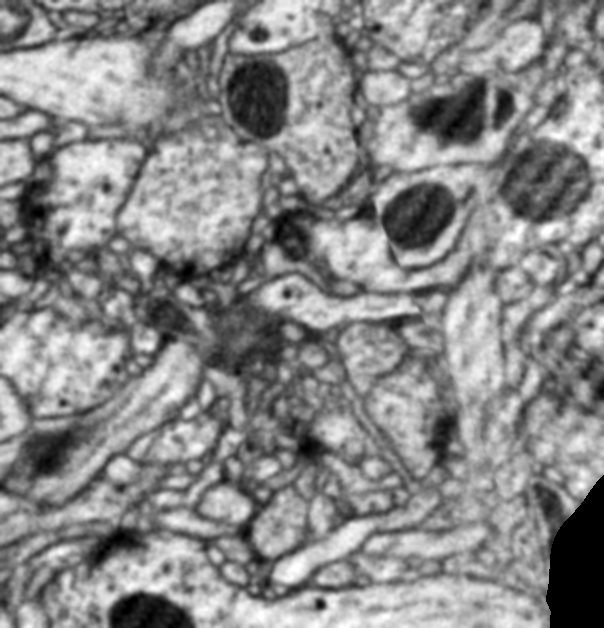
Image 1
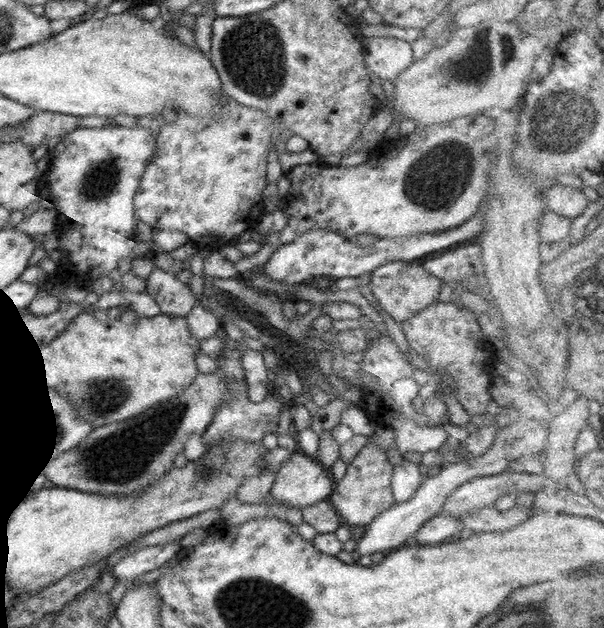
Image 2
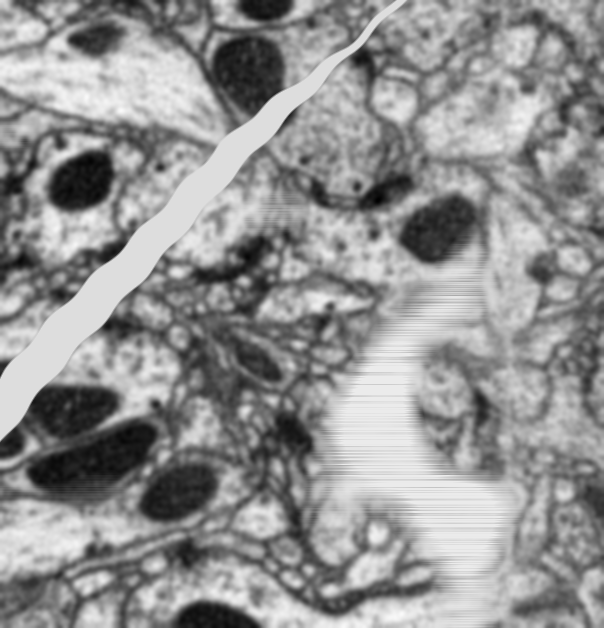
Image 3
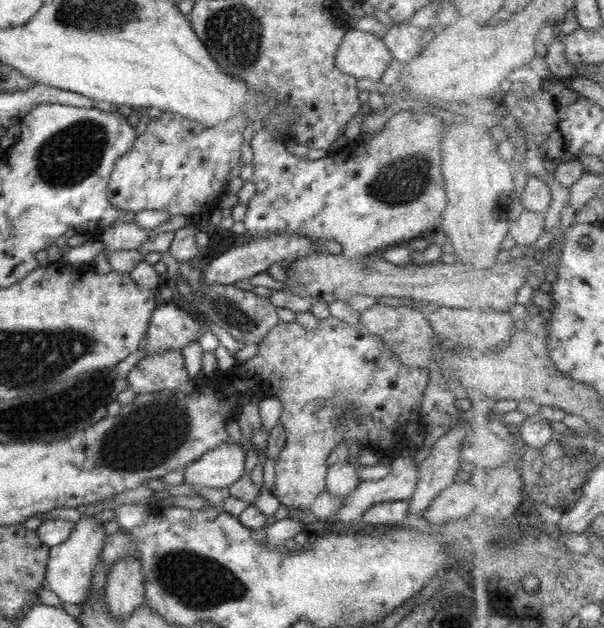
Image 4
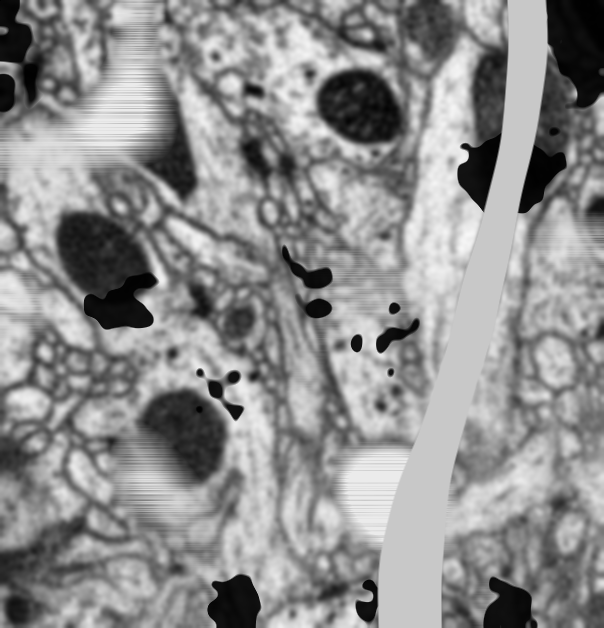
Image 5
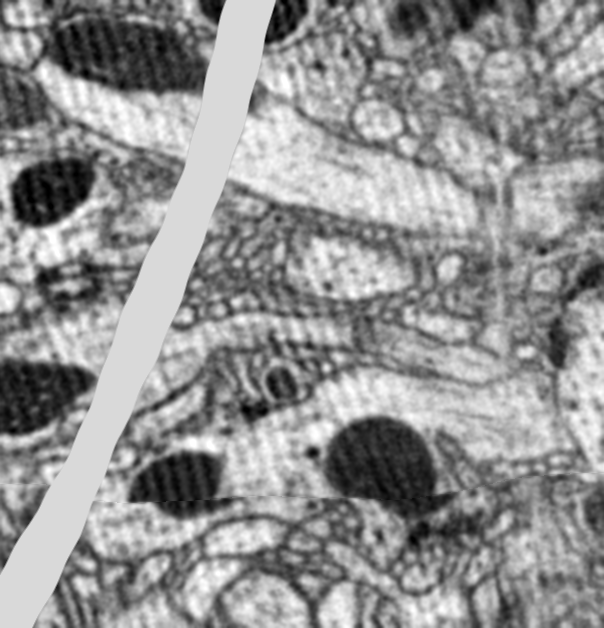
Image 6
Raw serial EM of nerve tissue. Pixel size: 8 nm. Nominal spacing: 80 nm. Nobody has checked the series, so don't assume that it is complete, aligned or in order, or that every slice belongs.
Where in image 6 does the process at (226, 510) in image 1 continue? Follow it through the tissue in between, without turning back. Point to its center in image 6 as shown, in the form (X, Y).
(244, 538)

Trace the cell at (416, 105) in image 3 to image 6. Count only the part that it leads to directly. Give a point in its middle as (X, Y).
(376, 121)

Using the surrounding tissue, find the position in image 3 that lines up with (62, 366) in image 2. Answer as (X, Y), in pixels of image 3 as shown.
(8, 352)

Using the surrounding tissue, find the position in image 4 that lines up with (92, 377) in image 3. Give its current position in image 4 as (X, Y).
(55, 322)

